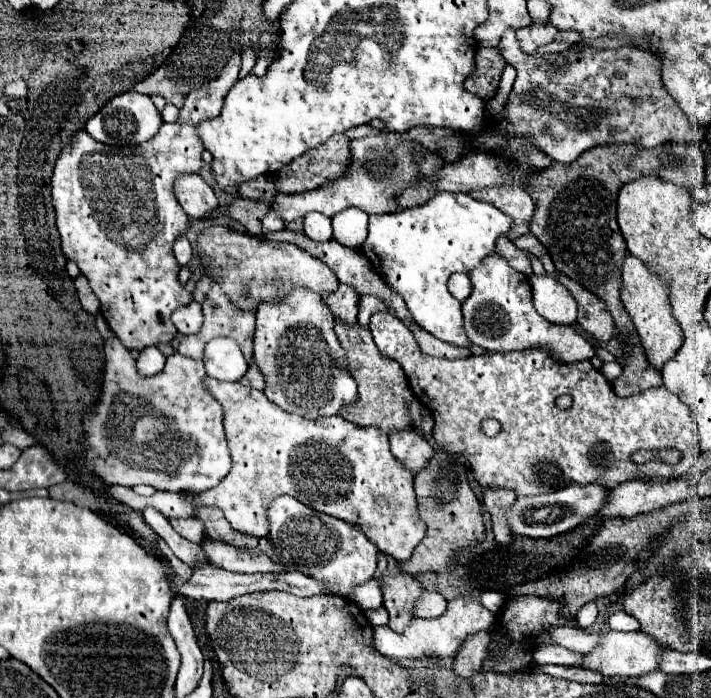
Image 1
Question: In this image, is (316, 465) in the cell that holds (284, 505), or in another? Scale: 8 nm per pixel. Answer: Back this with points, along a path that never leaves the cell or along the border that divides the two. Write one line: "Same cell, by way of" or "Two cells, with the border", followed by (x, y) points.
Two cells, with the border (267, 537), (268, 522), (266, 513), (269, 504), (282, 495), (293, 496), (293, 498), (302, 502), (305, 506), (310, 506), (317, 512), (343, 520)

